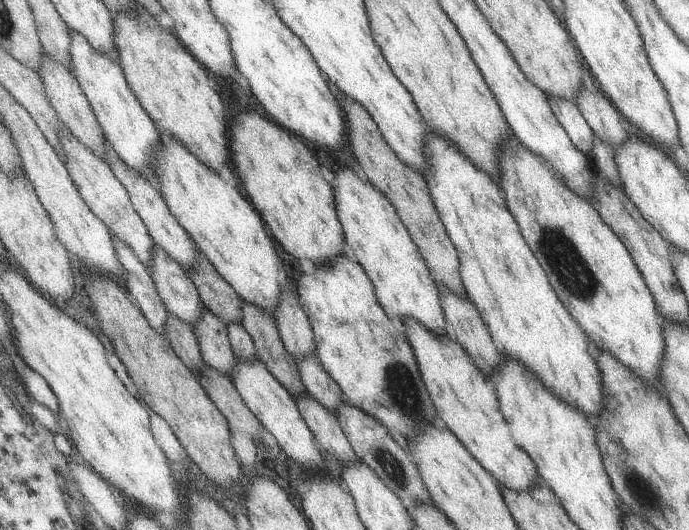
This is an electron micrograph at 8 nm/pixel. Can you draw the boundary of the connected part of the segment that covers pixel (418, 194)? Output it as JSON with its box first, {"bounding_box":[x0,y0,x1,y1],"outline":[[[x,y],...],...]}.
{"bounding_box":[342,99,466,297],"outline":[[[346,99],[342,110],[345,114],[347,134],[350,136],[351,152],[368,176],[368,181],[378,189],[396,209],[419,253],[428,265],[428,270],[438,288],[446,287],[450,292],[466,297],[465,288],[459,273],[459,256],[452,244],[447,230],[440,220],[438,211],[432,202],[425,178],[422,173],[406,166],[392,148],[386,144],[377,124],[368,111],[359,103]]]}

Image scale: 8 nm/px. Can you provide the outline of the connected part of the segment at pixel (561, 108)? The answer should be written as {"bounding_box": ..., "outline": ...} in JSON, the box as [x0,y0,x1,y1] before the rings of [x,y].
{"bounding_box":[549,99,594,155],"outline":[[[550,99],[549,103],[554,116],[568,134],[568,138],[578,150],[588,155],[591,152],[594,134],[578,107],[564,99]]]}

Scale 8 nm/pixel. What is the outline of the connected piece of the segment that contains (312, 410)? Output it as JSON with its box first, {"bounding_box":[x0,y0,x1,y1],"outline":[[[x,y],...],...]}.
{"bounding_box":[294,393,358,466],"outline":[[[306,393],[298,395],[294,400],[320,448],[332,454],[343,466],[358,461],[352,445],[331,410]]]}

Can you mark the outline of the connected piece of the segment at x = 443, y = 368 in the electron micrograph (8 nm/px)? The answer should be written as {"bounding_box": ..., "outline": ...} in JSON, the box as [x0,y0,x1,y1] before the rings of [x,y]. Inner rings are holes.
{"bounding_box":[401,319,541,490],"outline":[[[412,319],[401,321],[407,341],[410,343],[418,370],[424,381],[430,400],[437,410],[439,417],[445,427],[470,451],[470,454],[494,477],[498,484],[504,485],[510,490],[526,490],[532,485],[541,484],[535,462],[519,447],[512,438],[510,425],[499,409],[499,402],[495,384],[490,376],[485,375],[472,362],[471,356],[460,346],[459,342],[446,335],[437,335],[434,331],[427,329],[422,323]]]}

